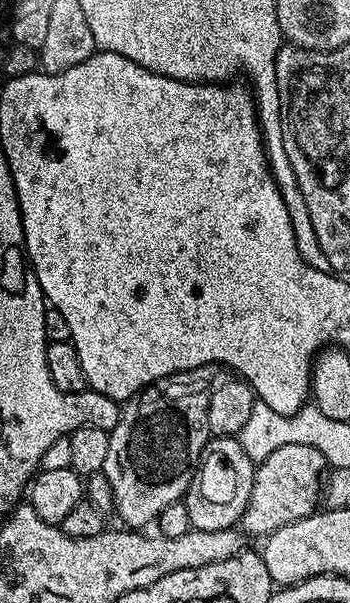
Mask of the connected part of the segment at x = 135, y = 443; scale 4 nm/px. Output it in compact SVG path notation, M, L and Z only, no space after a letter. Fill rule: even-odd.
M184 373L150 383L122 408L116 427L109 432L109 453L105 456L102 473L112 489L114 514L119 514L123 522L120 524L124 528L143 529L146 523L154 524L161 509L180 502L186 496L195 477L203 450L207 448L208 439L212 438L207 416L207 402L211 393L206 386L194 387L191 379L190 374Z

